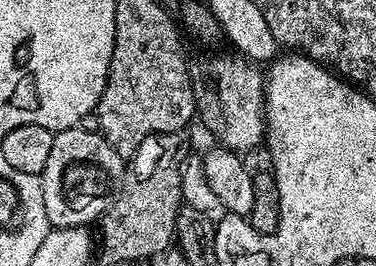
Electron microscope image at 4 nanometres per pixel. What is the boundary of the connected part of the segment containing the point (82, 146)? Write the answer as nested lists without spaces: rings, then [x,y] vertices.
[[[79,125],[76,127],[69,127],[63,131],[57,132],[54,135],[54,140],[52,141],[51,153],[48,155],[48,161],[43,165],[42,172],[40,174],[43,185],[43,195],[44,195],[44,206],[47,210],[48,221],[50,222],[51,228],[56,227],[80,227],[89,224],[89,219],[97,220],[99,216],[103,214],[104,209],[109,208],[115,194],[116,194],[116,177],[121,176],[124,171],[124,159],[123,156],[116,153],[116,149],[112,149],[112,145],[101,133],[97,130],[91,129],[89,131],[86,125]]]

